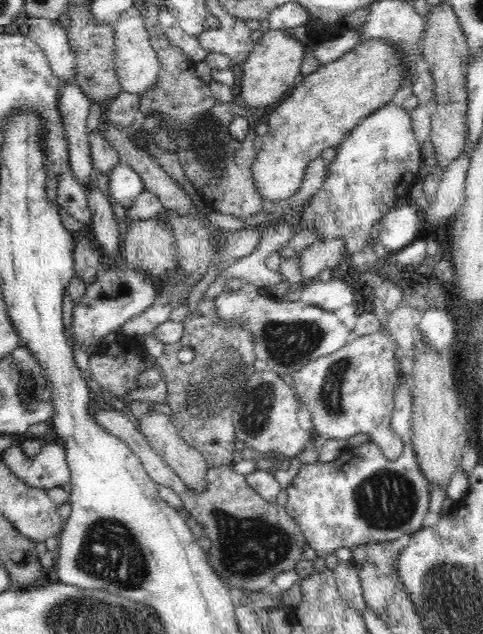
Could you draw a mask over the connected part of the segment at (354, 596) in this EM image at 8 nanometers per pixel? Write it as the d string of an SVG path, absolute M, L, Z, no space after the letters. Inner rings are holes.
M339 560L338 565L332 571L334 571L337 592L341 596L341 600L344 600L354 610L362 611L367 608L356 565L352 565L352 562Z

